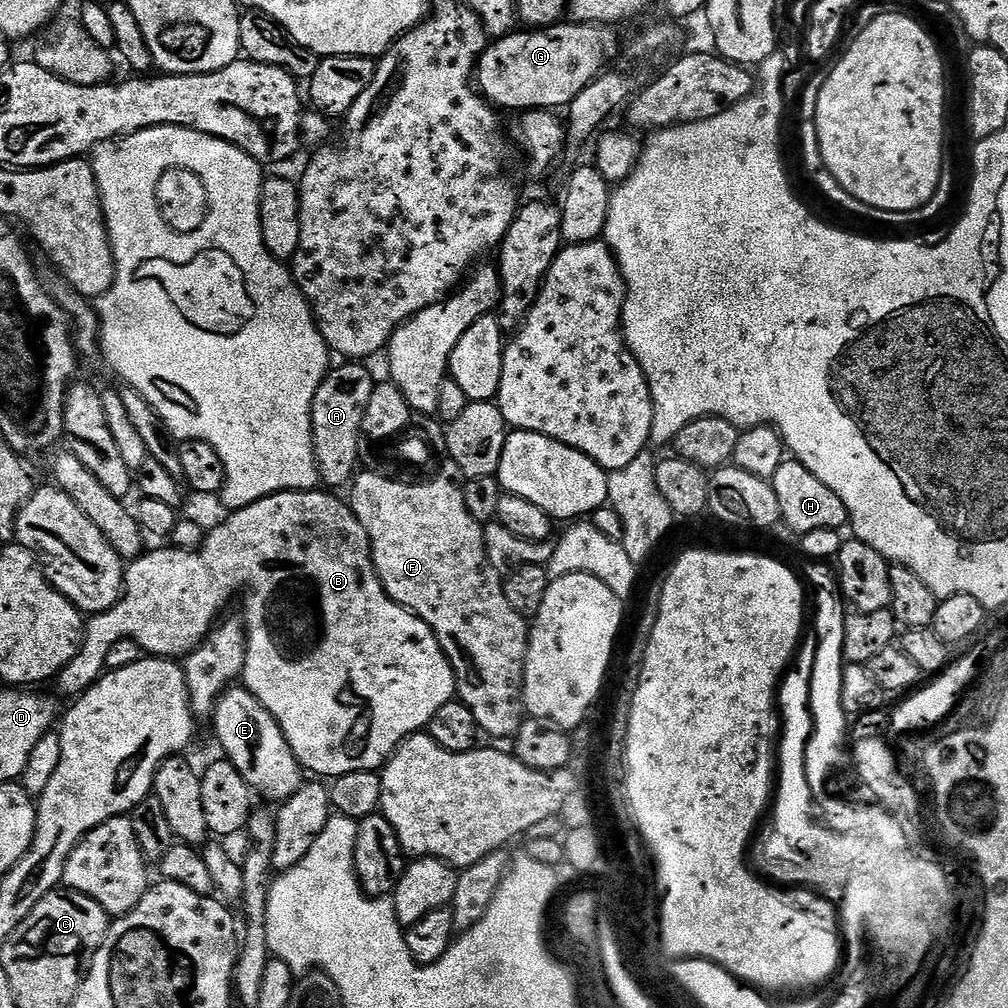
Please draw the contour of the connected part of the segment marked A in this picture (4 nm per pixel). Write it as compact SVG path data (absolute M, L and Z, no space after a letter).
M340 362L337 368L335 365L329 371L314 394L312 441L316 465L325 485L347 485L360 464L362 418L366 414L366 405L370 403L370 394L374 387L374 379L372 380L371 374L363 368L364 366L360 362Z

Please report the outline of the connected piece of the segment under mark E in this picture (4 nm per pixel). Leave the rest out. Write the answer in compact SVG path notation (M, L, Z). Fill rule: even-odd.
M233 686L227 692L223 692L220 695L220 701L216 703L216 711L212 713L210 724L211 727L216 727L216 740L220 743L221 750L224 751L221 753L240 771L242 778L253 793L260 795L261 792L268 800L283 802L289 800L300 789L302 783L300 763L290 750L276 719L248 693L247 688Z

